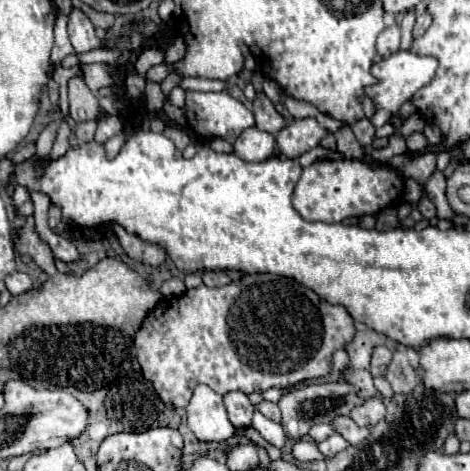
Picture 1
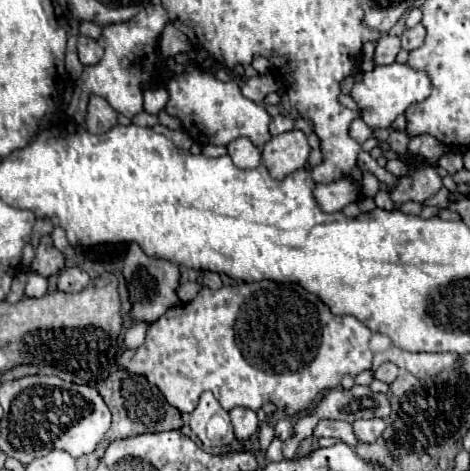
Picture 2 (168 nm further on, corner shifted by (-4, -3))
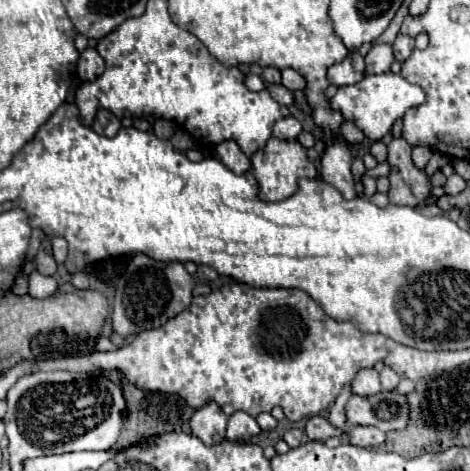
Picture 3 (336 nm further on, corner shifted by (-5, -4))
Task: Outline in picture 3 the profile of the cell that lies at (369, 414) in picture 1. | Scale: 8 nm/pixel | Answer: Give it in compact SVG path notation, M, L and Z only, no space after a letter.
M352 427L350 433L348 433L348 441L352 445L366 447L366 449L382 445L384 439L386 439L386 435L376 427Z

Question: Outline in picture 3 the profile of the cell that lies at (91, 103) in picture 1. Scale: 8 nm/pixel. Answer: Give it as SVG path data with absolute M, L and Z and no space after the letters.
M100 109L100 113L96 115L94 119L94 125L92 129L98 133L98 135L106 135L106 137L114 137L120 129L120 119L112 113L108 113L106 109Z

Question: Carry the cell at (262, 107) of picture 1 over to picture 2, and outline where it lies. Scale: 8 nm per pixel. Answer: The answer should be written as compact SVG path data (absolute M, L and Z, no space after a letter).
M283 114L273 116L273 118L271 118L271 124L269 124L269 132L271 132L271 136L279 136L279 134L289 132L289 130L293 130L293 128L295 128L293 120L291 120L289 116L283 116Z

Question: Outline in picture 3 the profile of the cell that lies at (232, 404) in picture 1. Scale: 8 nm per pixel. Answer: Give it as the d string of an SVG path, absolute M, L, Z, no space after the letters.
M236 411L234 415L230 415L228 431L226 431L226 437L230 441L250 441L258 433L260 433L260 427L252 415L244 411Z

